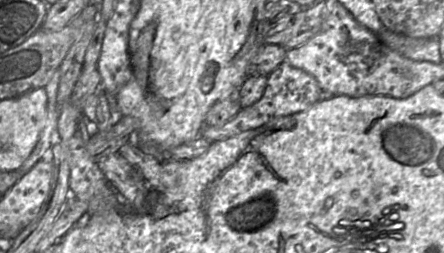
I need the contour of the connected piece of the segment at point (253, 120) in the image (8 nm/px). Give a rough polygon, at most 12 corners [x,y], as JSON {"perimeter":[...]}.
{"perimeter":[[283,61],[253,105],[221,126],[204,125],[216,142],[274,118],[308,109],[323,90]]}

